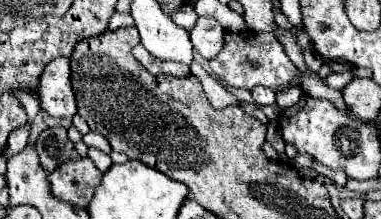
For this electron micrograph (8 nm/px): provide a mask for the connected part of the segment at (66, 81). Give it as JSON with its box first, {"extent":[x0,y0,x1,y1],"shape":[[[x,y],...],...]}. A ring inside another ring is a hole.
{"extent":[38,58,76,118],"shape":[[[68,58],[52,60],[44,68],[44,74],[40,74],[38,100],[40,108],[54,118],[72,118],[76,114],[76,100],[70,86]]]}

